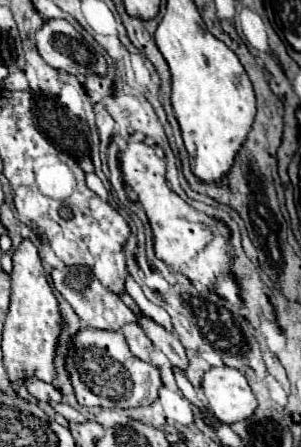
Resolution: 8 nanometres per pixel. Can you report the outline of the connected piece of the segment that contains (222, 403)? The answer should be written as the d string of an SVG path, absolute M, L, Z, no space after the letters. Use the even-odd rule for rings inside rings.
M212 367L204 373L200 389L208 399L208 409L222 423L246 419L256 409L256 399L246 377L232 367Z

